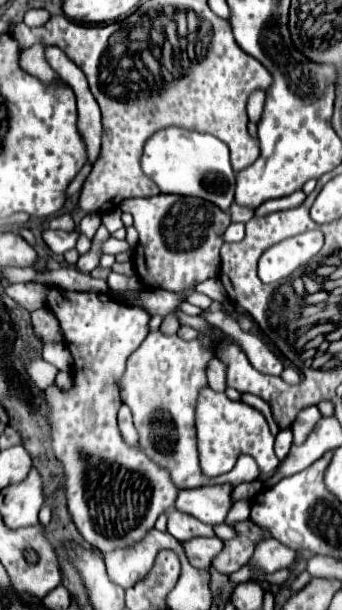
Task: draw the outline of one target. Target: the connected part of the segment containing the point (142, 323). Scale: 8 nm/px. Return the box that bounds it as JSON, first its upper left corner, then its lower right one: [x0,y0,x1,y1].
[45,286,179,554]

